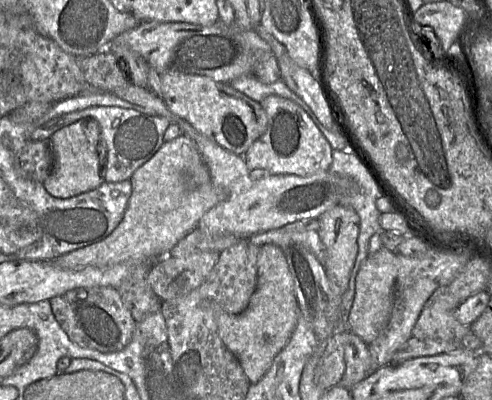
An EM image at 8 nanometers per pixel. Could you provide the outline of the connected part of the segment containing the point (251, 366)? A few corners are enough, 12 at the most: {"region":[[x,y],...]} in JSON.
{"region":[[261,246],[242,313],[212,304],[219,336],[257,383],[300,316],[285,252]]}

